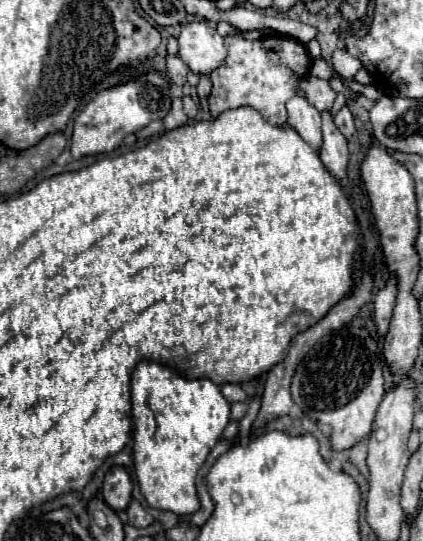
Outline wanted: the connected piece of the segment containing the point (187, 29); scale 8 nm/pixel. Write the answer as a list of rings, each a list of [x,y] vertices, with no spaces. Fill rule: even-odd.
[[[194,19],[190,23],[182,25],[182,31],[178,35],[180,43],[180,59],[190,67],[190,71],[198,75],[208,75],[214,71],[226,57],[224,39],[204,19]]]

